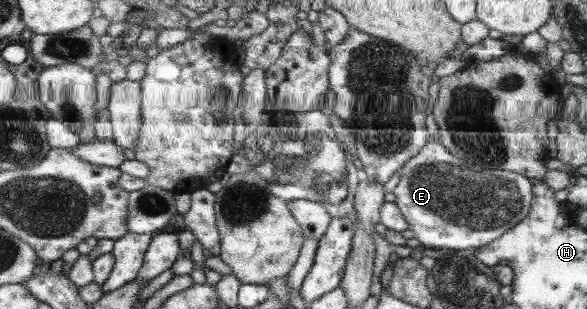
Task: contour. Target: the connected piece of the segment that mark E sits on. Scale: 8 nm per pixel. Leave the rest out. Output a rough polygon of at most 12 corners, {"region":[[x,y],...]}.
{"region":[[431,136],[393,203],[422,249],[521,226],[533,183]]}

